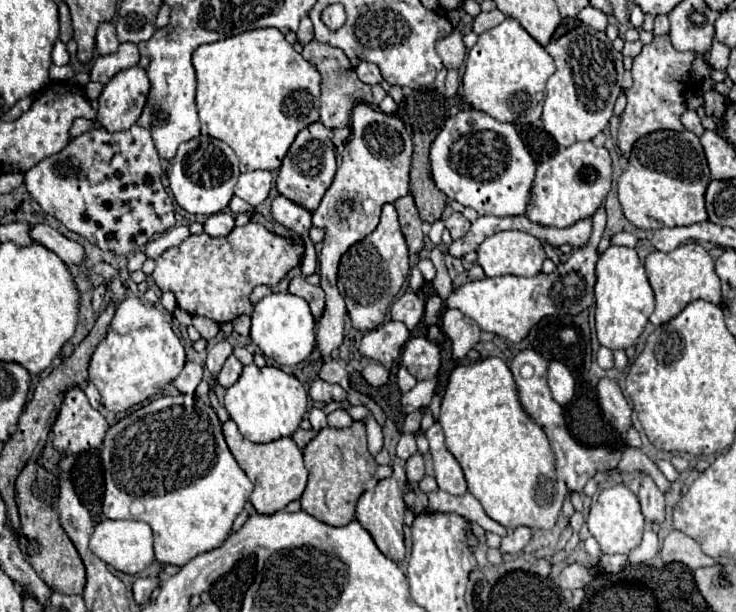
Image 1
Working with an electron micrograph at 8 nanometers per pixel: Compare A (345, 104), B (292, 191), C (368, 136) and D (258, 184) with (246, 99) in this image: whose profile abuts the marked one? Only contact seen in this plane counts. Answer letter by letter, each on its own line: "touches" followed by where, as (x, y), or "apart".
A: touches (320, 82)
B: touches (294, 140)
C: apart
D: touches (255, 169)

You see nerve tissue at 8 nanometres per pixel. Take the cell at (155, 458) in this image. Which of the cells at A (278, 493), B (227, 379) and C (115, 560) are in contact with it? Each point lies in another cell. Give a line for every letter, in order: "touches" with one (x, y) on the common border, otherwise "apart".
A: touches (236, 462)
B: apart
C: touches (135, 519)

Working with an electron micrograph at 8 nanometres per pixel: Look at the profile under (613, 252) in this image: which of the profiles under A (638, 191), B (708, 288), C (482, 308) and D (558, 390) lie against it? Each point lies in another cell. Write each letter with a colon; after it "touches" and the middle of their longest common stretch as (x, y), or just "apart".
A: apart
B: touches (652, 291)
C: touches (596, 280)
D: apart

